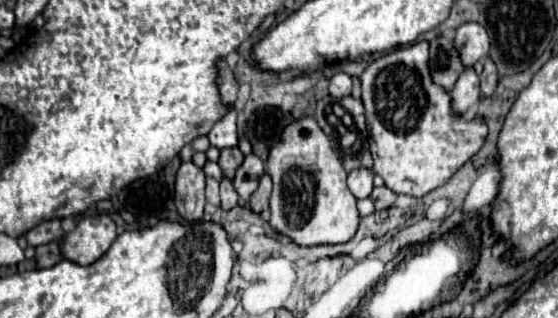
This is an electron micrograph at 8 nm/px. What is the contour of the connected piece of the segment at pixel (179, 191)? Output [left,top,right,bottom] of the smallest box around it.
[175,160,205,222]

